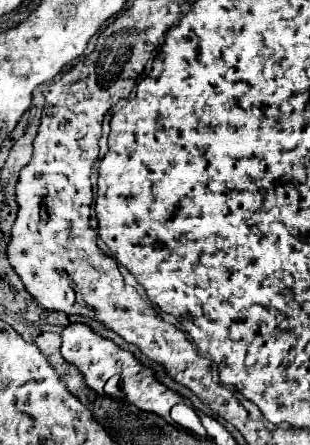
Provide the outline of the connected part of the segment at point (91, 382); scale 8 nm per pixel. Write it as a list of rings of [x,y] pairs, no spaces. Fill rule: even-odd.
[[[73,322],[73,324],[67,324],[65,330],[63,330],[63,344],[61,344],[61,354],[63,358],[67,358],[67,362],[71,362],[73,366],[79,368],[79,372],[83,374],[85,382],[89,388],[93,388],[95,392],[103,394],[103,386],[105,382],[119,374],[121,376],[121,388],[125,390],[127,394],[127,400],[131,404],[135,404],[137,408],[141,410],[147,410],[147,412],[155,412],[159,416],[163,416],[167,422],[173,424],[171,416],[169,416],[169,410],[175,406],[175,404],[181,404],[185,402],[187,398],[183,398],[181,394],[173,392],[171,388],[167,388],[165,384],[161,384],[155,374],[151,372],[151,368],[143,366],[131,352],[125,352],[123,348],[119,348],[115,342],[95,334],[87,324],[81,324],[81,322]]]

